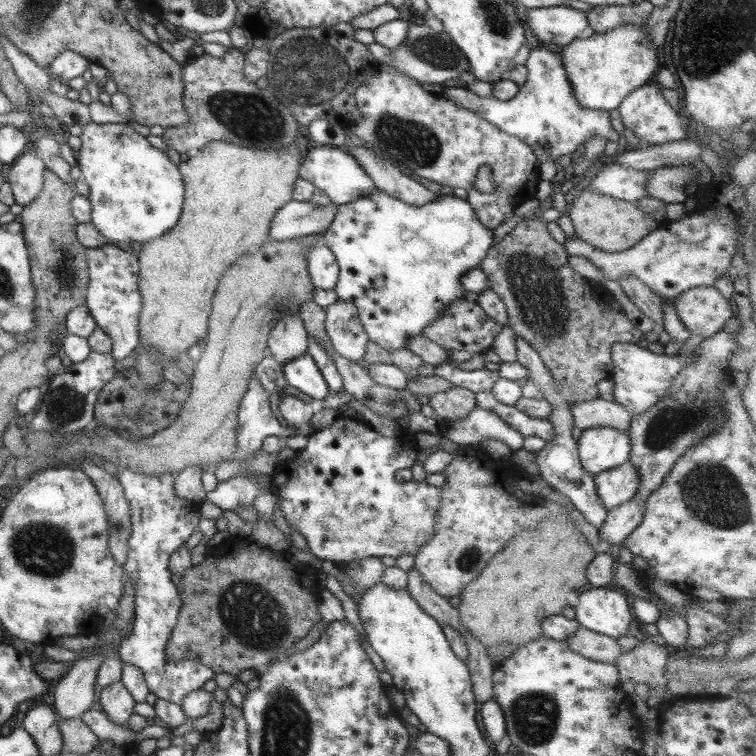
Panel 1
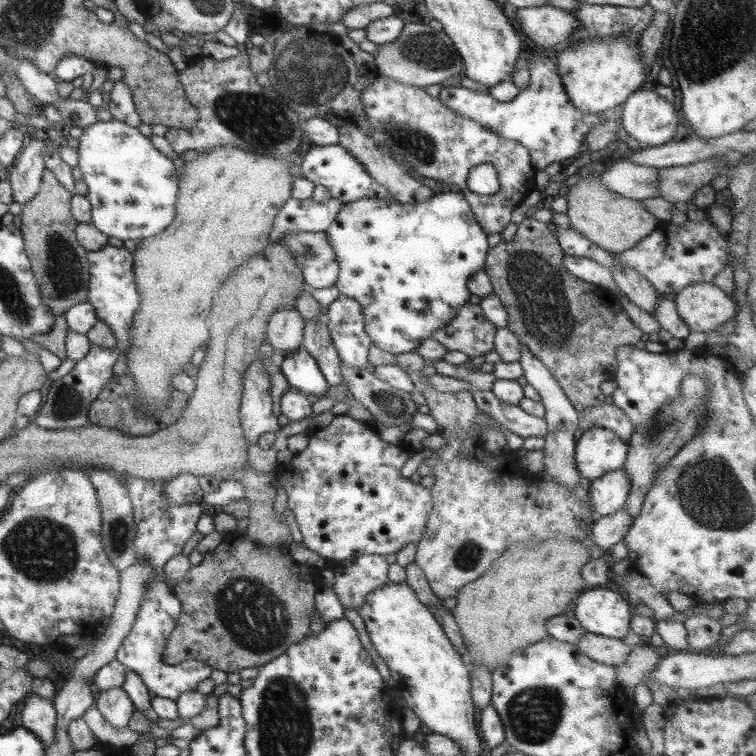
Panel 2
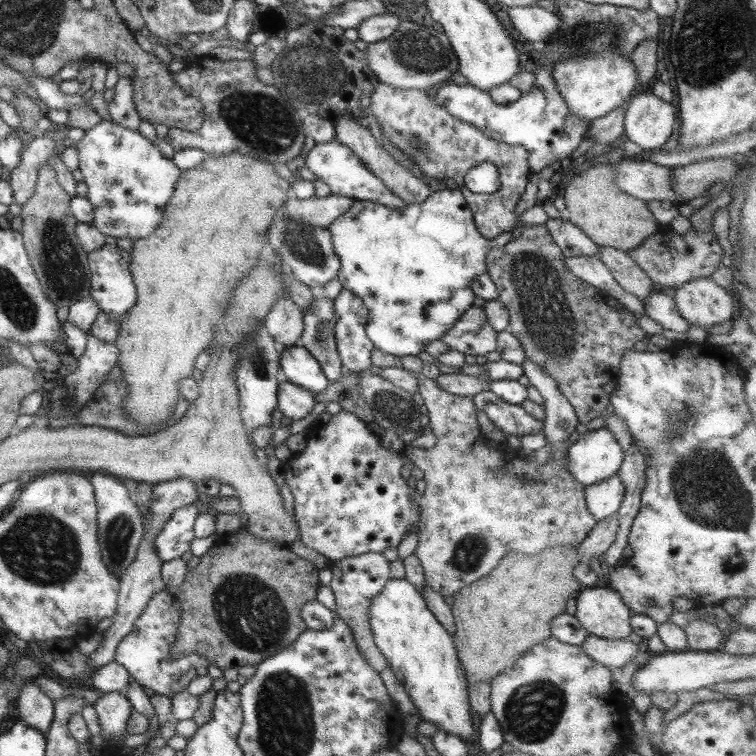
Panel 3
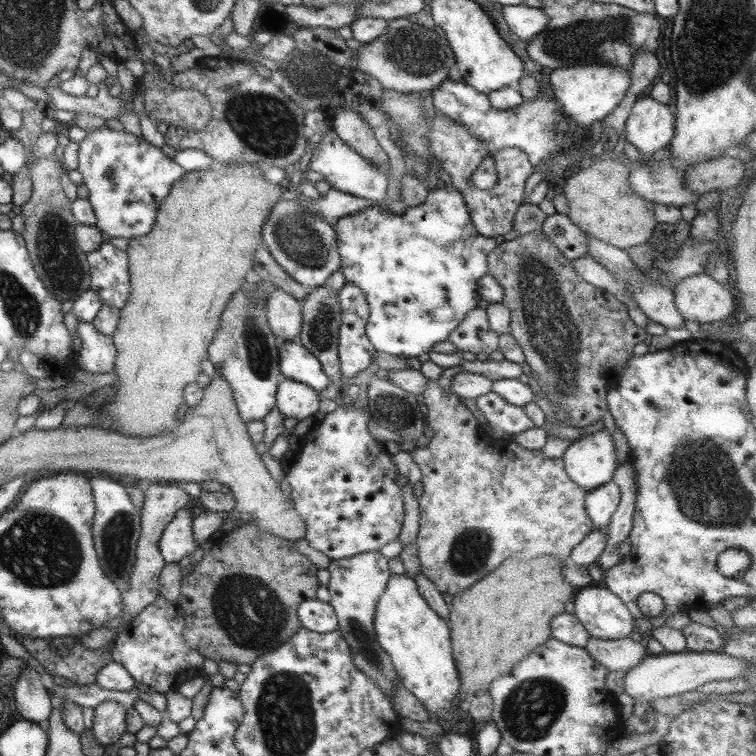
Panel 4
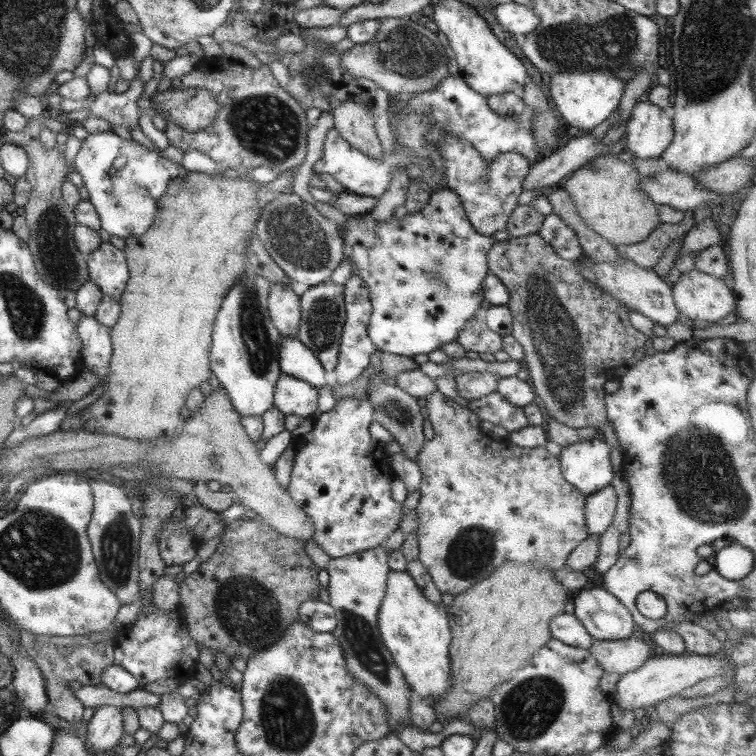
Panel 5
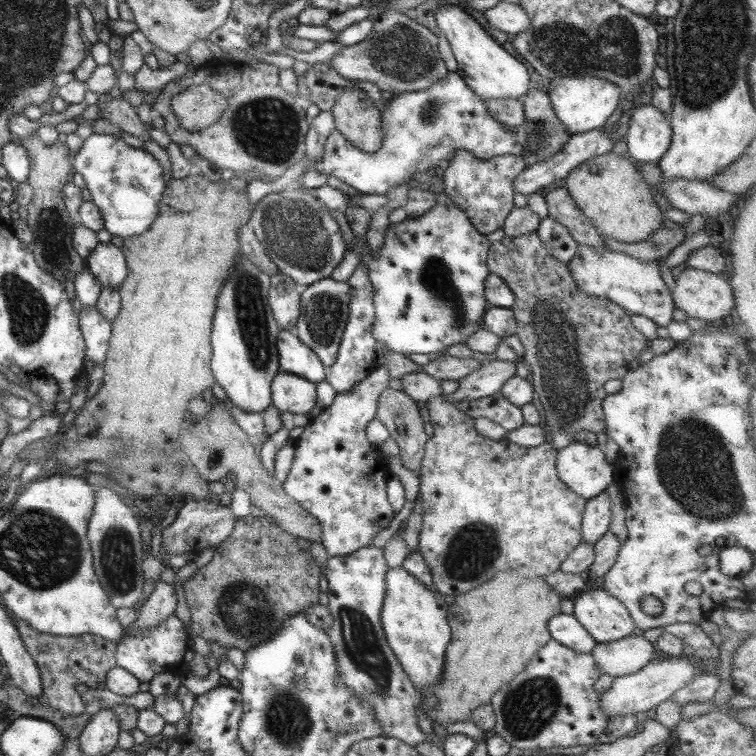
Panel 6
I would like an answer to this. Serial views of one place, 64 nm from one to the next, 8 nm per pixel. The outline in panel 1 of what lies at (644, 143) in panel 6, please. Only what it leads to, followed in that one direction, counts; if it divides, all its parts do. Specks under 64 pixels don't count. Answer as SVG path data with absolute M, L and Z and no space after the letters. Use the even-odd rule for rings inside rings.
M644 85L633 90L628 96L623 98L616 110L623 122L624 129L629 129L634 136L641 141L647 142L649 146L659 146L667 142L686 138L686 133L681 128L678 112L673 111L667 105L657 86Z

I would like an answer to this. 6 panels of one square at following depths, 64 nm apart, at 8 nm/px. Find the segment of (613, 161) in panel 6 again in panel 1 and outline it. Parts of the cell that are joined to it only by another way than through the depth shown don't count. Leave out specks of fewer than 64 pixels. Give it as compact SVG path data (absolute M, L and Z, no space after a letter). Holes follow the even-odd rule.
M588 187L572 199L571 207L565 214L571 219L575 236L603 252L623 252L658 228L652 213L641 212L635 203L593 192Z

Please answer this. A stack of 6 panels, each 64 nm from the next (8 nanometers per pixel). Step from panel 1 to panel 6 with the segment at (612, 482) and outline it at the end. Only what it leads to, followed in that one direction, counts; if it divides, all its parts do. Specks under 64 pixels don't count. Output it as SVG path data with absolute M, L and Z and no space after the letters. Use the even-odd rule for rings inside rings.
M605 491L587 499L584 506L580 530L581 543L591 543L601 539L611 522L611 502Z

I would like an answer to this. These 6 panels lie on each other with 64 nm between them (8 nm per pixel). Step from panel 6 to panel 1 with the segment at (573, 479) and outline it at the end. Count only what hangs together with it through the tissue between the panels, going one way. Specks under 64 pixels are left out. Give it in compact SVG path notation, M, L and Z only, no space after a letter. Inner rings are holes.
M607 426L582 430L576 443L579 463L593 477L627 462L631 450L627 434Z

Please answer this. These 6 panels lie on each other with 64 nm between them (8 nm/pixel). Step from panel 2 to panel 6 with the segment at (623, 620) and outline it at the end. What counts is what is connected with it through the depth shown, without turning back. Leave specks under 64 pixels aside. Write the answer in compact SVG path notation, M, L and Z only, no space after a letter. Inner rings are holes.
M589 590L577 596L572 615L596 644L617 641L632 635L634 622L613 596L603 590Z

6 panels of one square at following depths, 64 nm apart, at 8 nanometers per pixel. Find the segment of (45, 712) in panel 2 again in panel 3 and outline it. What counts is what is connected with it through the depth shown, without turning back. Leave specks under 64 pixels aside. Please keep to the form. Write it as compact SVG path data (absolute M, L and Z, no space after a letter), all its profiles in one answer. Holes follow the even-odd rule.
M33 677L27 679L27 682L19 688L19 695L15 700L17 704L17 714L20 720L31 728L41 732L49 730L49 724L53 718L53 704L46 695L43 695L41 690L35 686Z

